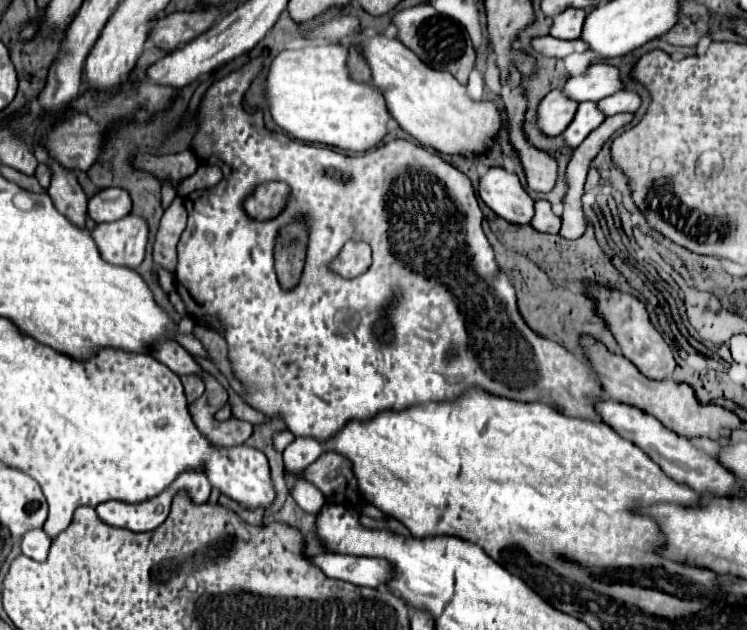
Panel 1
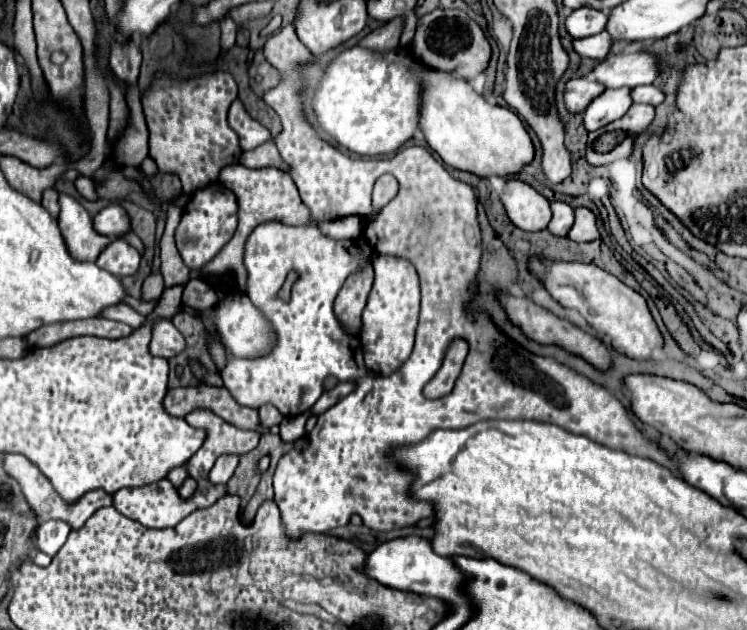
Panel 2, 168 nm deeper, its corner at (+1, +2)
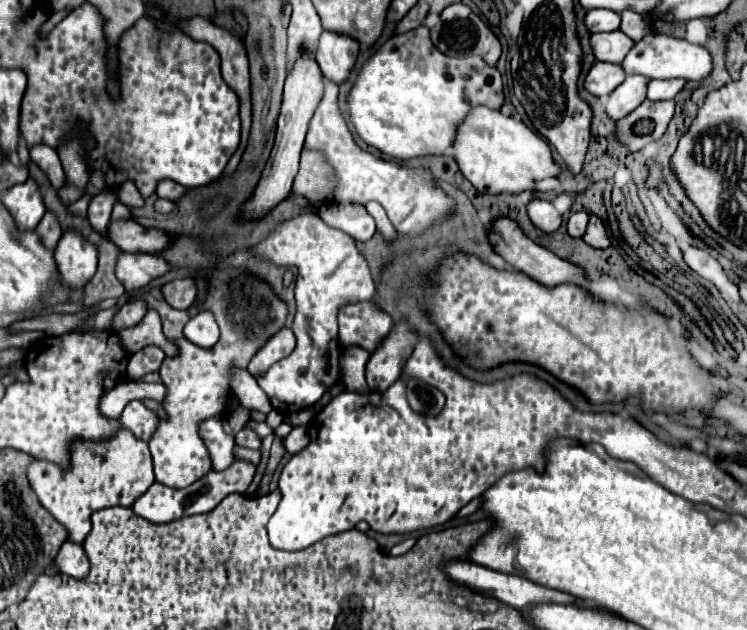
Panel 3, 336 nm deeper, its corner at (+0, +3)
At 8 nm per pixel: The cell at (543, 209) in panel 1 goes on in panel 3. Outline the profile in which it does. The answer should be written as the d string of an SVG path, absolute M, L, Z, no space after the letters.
M571 212L567 220L567 232L573 238L581 238L585 234L585 224L587 224L587 212Z

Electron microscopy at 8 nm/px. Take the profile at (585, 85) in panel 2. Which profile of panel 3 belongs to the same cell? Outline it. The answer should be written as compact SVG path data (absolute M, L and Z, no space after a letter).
M595 62L583 82L583 88L593 96L603 98L603 96L609 96L609 92L613 92L613 88L617 88L623 80L625 80L625 74L621 72L621 66Z

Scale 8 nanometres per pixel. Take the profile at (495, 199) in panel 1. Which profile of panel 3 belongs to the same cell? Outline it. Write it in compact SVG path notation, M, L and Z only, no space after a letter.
M531 198L527 202L527 216L533 222L533 226L543 232L555 232L561 226L561 214L549 200Z

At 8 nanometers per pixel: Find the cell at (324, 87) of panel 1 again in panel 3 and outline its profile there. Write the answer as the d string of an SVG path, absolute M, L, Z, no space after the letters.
M427 26L389 38L363 62L353 88L347 94L349 120L359 138L397 160L451 154L455 128L473 104L485 104L495 110L501 108L501 74L479 56L449 58L441 54L431 44Z

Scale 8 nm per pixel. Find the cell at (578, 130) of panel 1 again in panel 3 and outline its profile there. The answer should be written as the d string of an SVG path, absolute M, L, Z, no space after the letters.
M627 76L619 88L611 92L605 100L605 114L611 120L621 120L629 112L633 112L645 100L645 76Z

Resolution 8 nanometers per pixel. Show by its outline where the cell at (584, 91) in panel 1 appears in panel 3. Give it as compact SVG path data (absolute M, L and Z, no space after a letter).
M647 34L643 40L635 42L635 46L629 50L629 56L625 56L625 60L621 62L621 68L627 76L641 74L651 80L701 80L711 72L711 56L707 48L691 44L687 40L679 40L665 34Z

